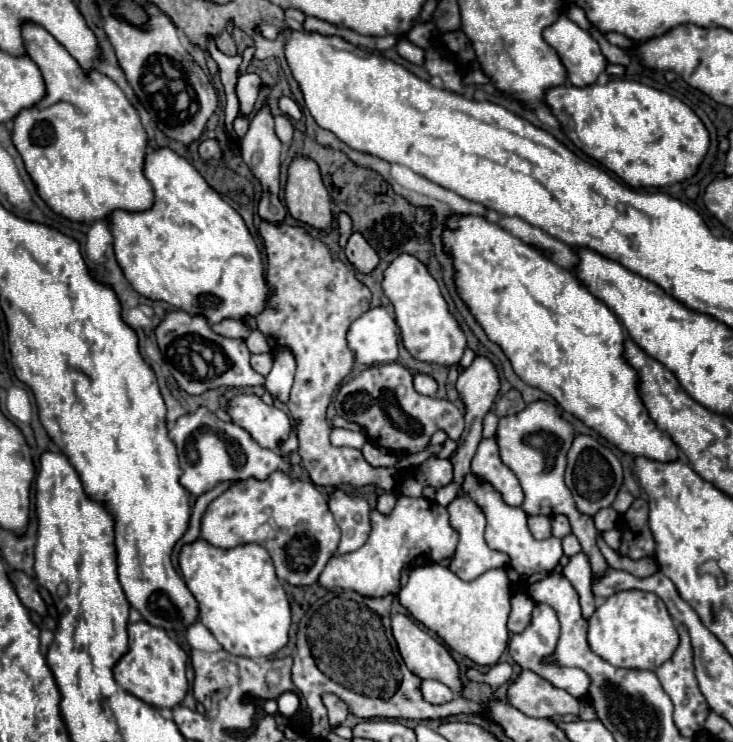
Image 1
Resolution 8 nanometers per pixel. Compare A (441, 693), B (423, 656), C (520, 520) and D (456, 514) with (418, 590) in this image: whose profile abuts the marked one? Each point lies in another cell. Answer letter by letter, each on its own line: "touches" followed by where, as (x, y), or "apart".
A: apart
B: touches (420, 624)
C: touches (509, 579)
D: touches (475, 577)

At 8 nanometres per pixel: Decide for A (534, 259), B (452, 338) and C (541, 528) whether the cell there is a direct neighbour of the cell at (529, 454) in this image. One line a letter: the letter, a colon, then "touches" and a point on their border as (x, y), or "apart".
A: touches (557, 405)
B: apart
C: touches (540, 514)

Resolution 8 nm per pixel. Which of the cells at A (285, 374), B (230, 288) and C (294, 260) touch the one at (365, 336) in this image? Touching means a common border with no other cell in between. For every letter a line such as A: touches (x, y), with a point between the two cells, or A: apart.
A: apart
B: apart
C: touches (348, 330)

